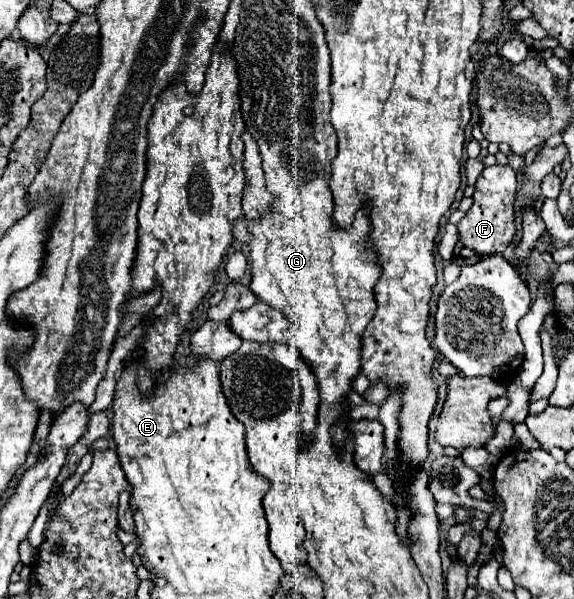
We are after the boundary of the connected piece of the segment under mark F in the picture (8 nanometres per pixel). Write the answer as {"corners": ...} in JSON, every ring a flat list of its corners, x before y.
{"corners":[[494,165,486,167,482,175,478,177,474,185,474,203,462,217,462,221,456,225,460,243,468,249,474,249,480,255,496,255,504,253,516,237,516,213,514,213,514,201,516,201,516,191,518,191,518,181,516,181,516,171,510,165]]}

